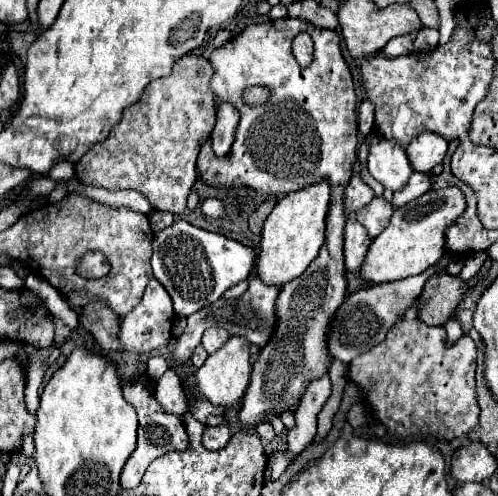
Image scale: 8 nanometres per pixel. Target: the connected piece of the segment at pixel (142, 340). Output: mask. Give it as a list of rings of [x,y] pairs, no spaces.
[[[150,279],[142,301],[122,319],[120,323],[120,345],[124,353],[130,355],[150,355],[154,353],[154,349],[158,349],[158,343],[170,343],[172,339],[172,321],[176,319],[174,307],[172,307],[172,299],[168,295],[168,291],[160,285],[160,281]]]

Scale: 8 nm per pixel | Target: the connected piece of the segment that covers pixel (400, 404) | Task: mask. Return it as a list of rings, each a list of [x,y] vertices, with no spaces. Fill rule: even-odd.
[[[420,297],[412,301],[412,305],[404,311],[400,321],[392,329],[388,329],[386,339],[378,343],[368,353],[356,357],[350,363],[350,379],[364,391],[372,413],[386,427],[390,435],[396,439],[420,437],[420,439],[442,439],[454,441],[466,437],[470,429],[476,429],[480,407],[476,403],[474,391],[474,369],[476,369],[476,345],[464,335],[454,345],[446,345],[444,327],[430,327],[416,317],[416,305],[420,305]]]

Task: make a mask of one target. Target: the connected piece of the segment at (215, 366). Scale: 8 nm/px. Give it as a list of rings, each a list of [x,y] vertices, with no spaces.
[[[230,337],[228,343],[222,349],[218,349],[214,355],[210,355],[206,363],[198,369],[196,373],[198,395],[208,399],[216,407],[230,409],[242,401],[242,395],[250,381],[250,371],[252,371],[252,365],[250,365],[248,341],[244,337]]]

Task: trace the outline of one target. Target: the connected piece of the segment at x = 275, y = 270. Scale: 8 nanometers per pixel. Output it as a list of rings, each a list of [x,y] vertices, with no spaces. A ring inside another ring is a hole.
[[[318,181],[302,191],[292,191],[284,195],[274,211],[264,221],[262,241],[260,241],[260,257],[258,257],[258,275],[266,285],[284,285],[296,277],[300,277],[312,259],[318,255],[324,233],[326,233],[326,217],[330,209],[330,183]]]

